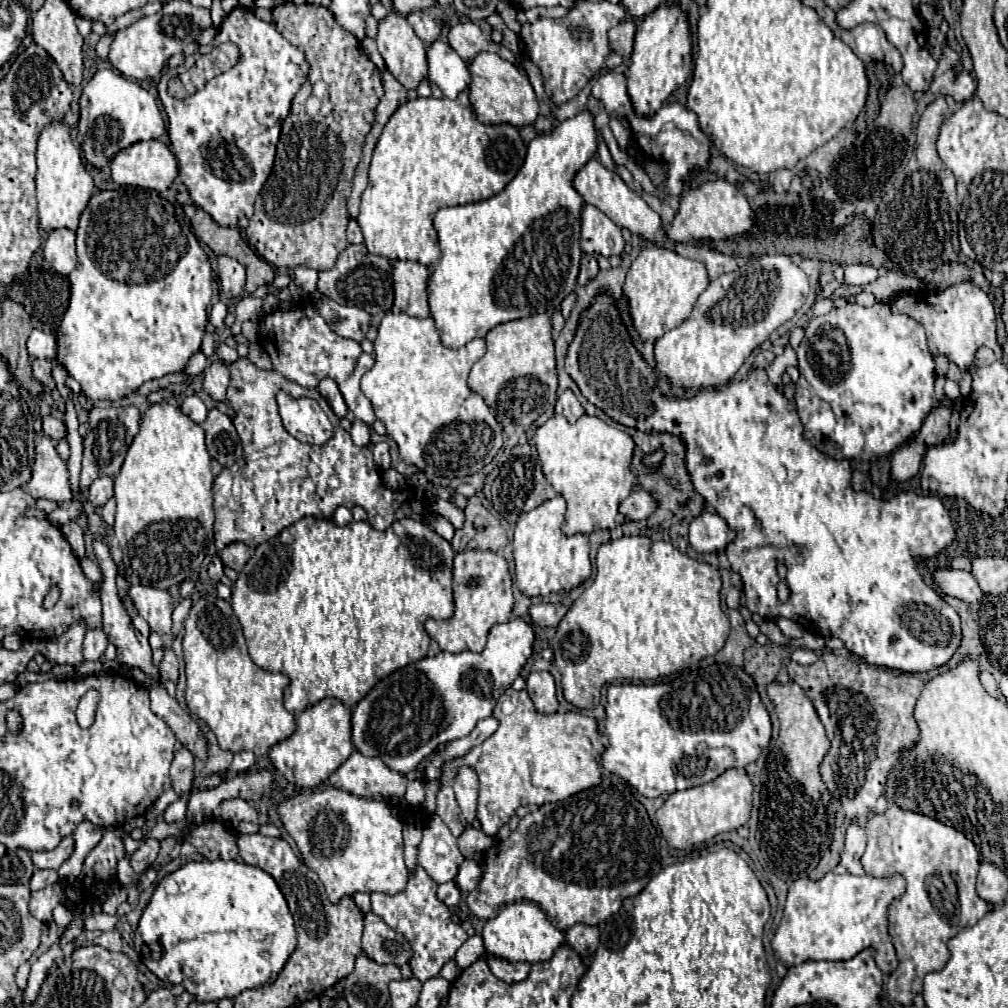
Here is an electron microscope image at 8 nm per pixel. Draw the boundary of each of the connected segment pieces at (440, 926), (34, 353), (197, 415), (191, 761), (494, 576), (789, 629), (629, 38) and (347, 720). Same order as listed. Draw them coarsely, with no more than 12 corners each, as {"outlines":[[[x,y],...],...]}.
{"outlines":[[[419,866],[397,894],[373,912],[415,952],[413,976],[437,978],[469,938]],[[33,330],[27,340],[31,358],[55,358],[55,336]],[[199,396],[181,402],[183,414],[201,424],[207,418],[207,406]],[[181,748],[171,762],[175,794],[193,788],[195,758]],[[455,554],[451,620],[428,619],[441,650],[483,652],[511,618],[503,554]],[[775,618],[775,624],[787,638],[801,638],[805,629],[801,624]],[[619,22],[609,30],[611,50],[631,56],[635,24]],[[325,698],[273,746],[277,772],[319,788],[353,754],[351,710]]]}

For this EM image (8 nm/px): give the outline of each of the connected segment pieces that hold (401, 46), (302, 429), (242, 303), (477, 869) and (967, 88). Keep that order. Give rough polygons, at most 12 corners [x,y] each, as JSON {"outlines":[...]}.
{"outlines":[[[407,18],[379,20],[377,48],[407,88],[425,78],[425,44]],[[281,391],[281,419],[291,436],[325,444],[333,426],[311,398]],[[241,297],[236,305],[231,336],[241,333],[244,320],[256,319],[263,298]],[[477,860],[459,866],[455,884],[461,892],[477,888],[481,866]],[[947,70],[931,86],[943,96],[965,102],[975,94],[973,76],[967,70]]]}

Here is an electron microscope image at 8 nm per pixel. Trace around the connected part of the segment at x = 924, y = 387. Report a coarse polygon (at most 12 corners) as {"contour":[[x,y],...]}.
{"contour":[[889,304],[811,318],[795,402],[833,458],[933,410],[925,330]]}

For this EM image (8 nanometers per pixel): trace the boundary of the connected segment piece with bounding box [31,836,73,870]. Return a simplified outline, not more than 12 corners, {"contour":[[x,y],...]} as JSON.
{"contour":[[73,836],[55,850],[31,852],[37,868],[57,870],[73,852]]}

